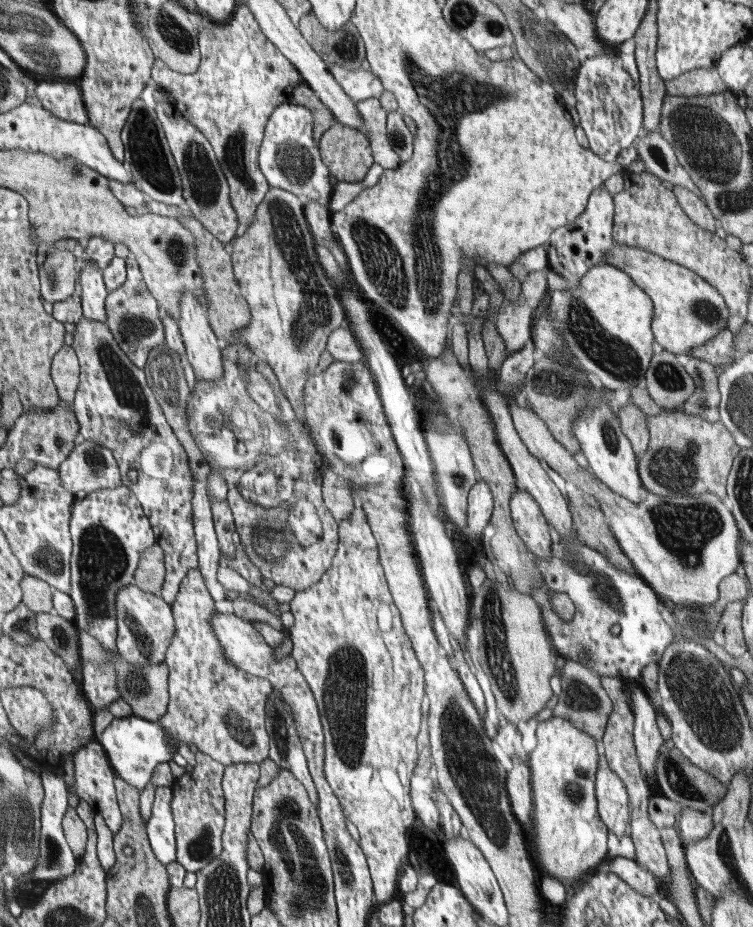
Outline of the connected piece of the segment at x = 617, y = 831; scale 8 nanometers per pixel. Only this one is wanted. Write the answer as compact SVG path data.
M600 748L595 792L598 796L599 815L604 824L621 840L628 820L630 820L630 797L628 796L627 785L610 768L602 748Z

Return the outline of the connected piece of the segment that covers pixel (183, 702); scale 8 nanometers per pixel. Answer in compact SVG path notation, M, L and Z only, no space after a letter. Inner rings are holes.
M192 569L184 576L182 586L171 604L176 620L176 632L166 654L168 666L169 703L166 712L159 718L160 726L173 738L176 750L181 744L194 744L200 752L221 762L225 767L234 763L258 763L269 758L270 736L265 727L266 697L274 690L271 681L252 676L236 668L225 655L223 645L213 629L211 619L217 614L215 600L208 592L203 573Z

